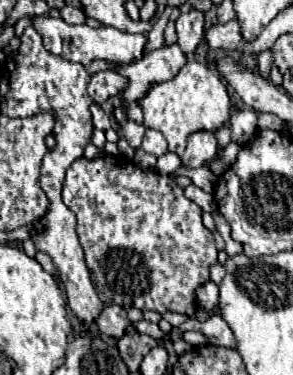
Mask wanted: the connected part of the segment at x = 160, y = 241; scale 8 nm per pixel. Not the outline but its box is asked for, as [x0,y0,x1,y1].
[63,154,217,316]

